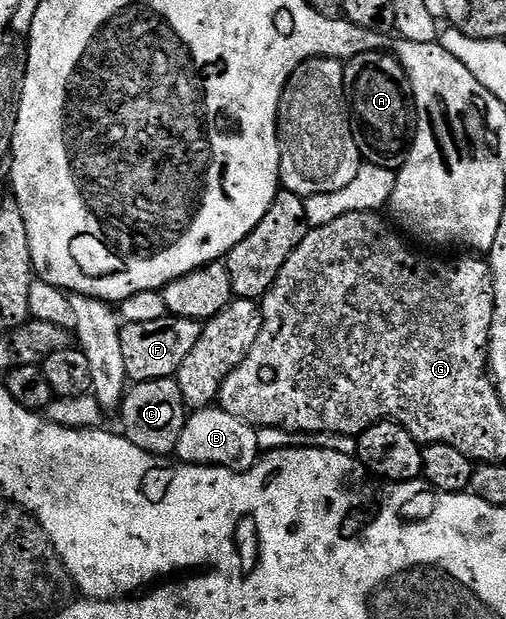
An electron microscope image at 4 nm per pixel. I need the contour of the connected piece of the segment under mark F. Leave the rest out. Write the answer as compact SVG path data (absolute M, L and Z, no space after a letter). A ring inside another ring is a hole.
M171 315L153 319L150 323L127 323L121 328L122 356L126 358L129 382L153 381L154 379L175 378L186 355L194 351L202 335L204 325L194 319L182 319Z

